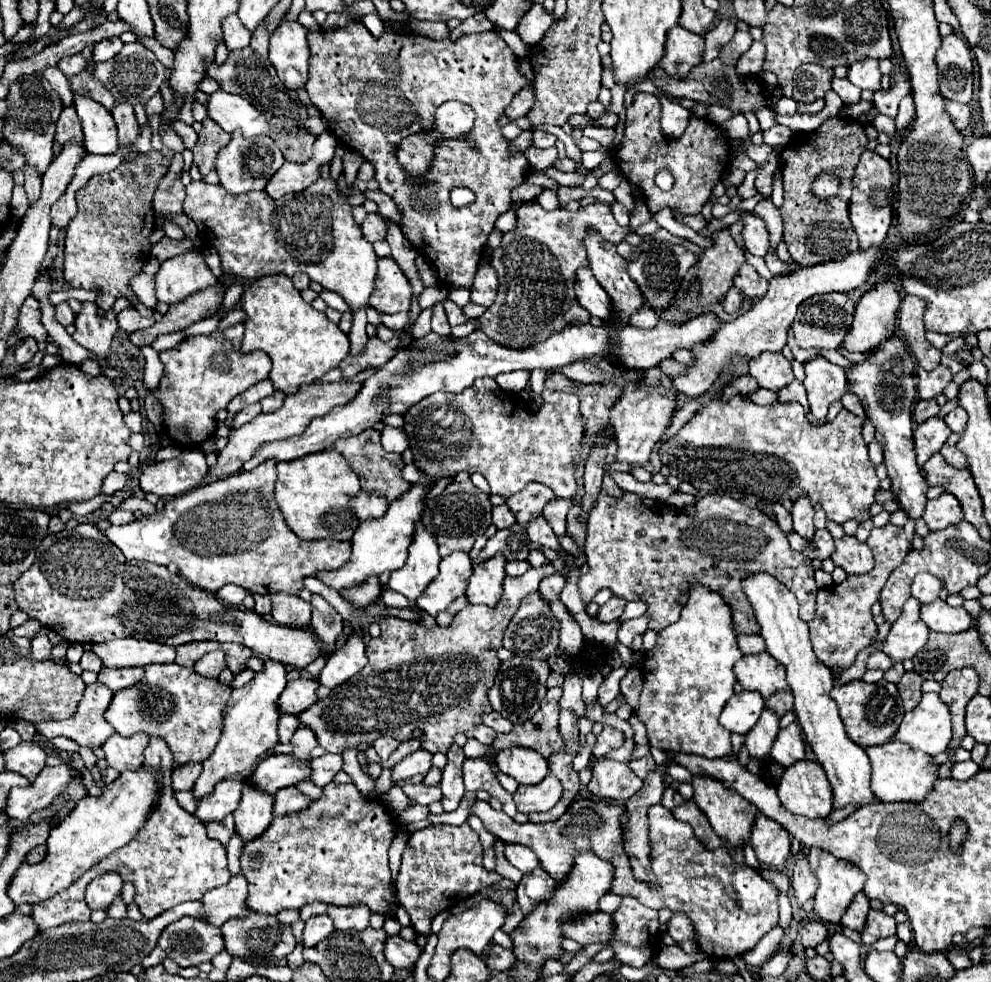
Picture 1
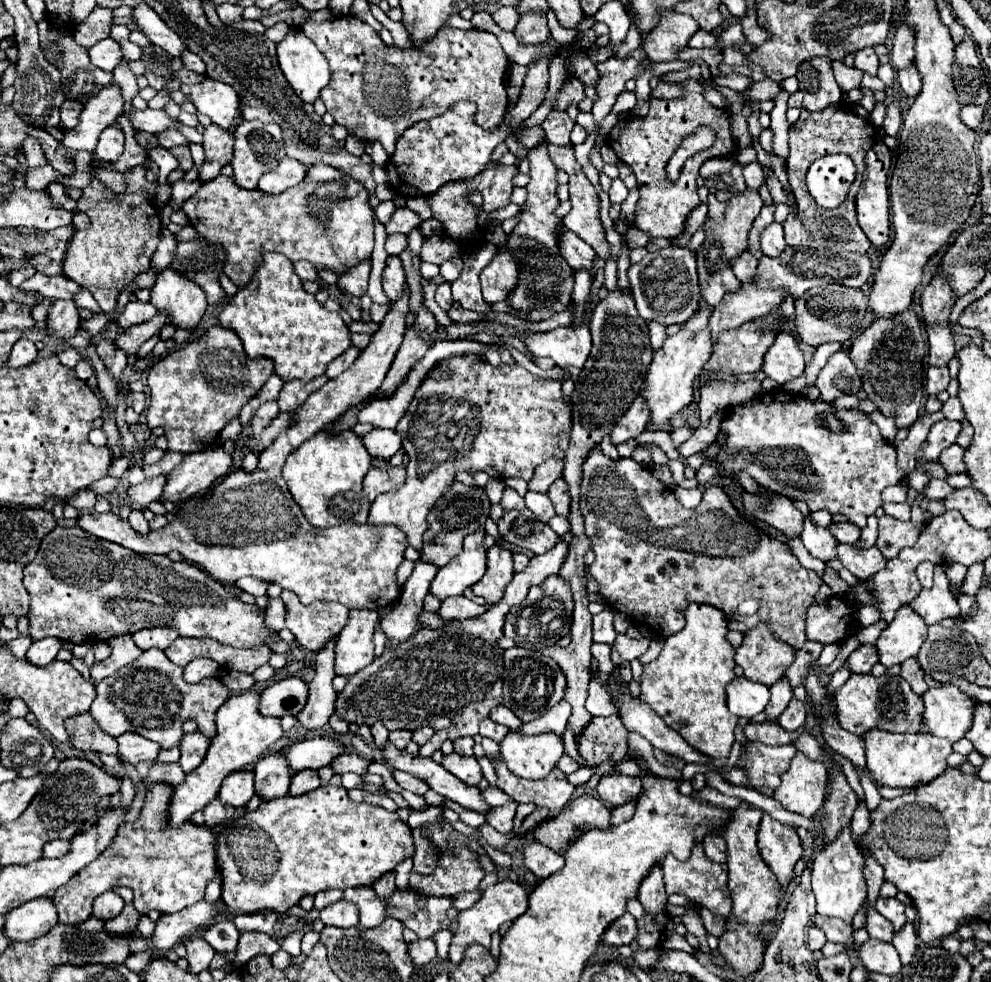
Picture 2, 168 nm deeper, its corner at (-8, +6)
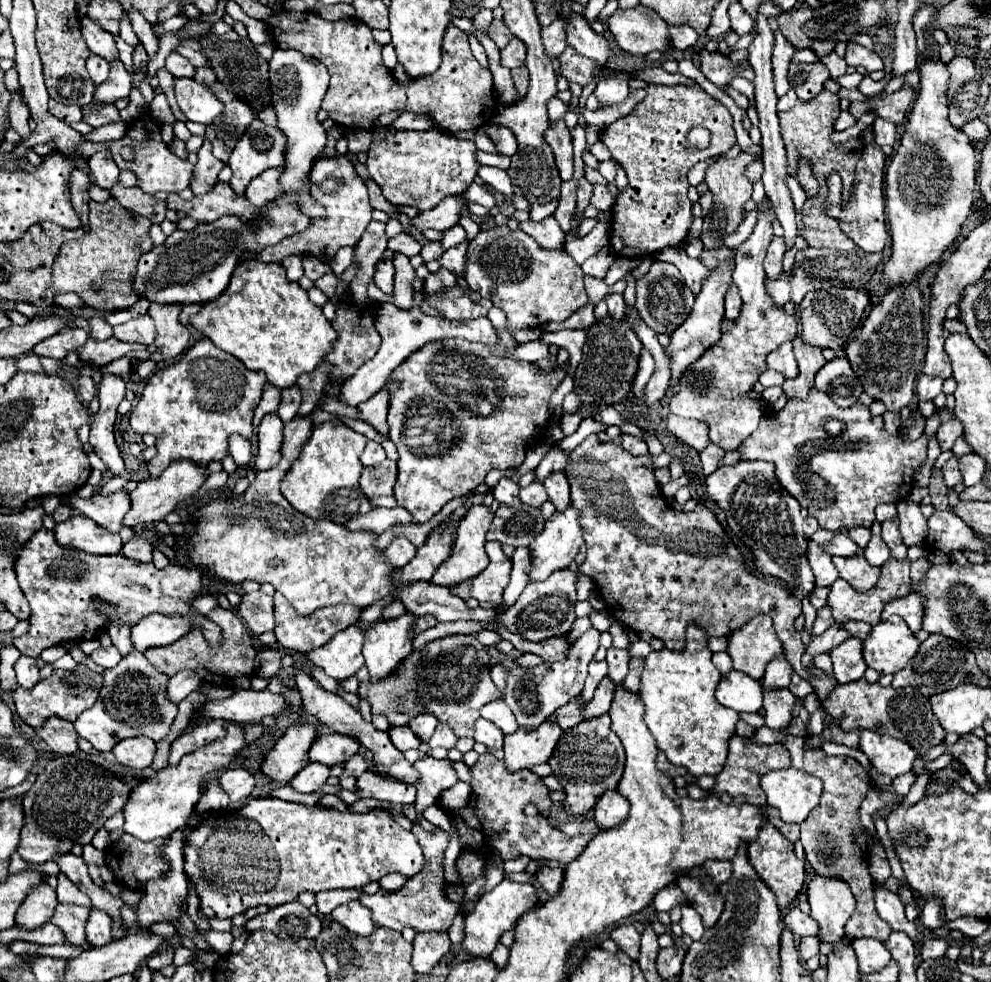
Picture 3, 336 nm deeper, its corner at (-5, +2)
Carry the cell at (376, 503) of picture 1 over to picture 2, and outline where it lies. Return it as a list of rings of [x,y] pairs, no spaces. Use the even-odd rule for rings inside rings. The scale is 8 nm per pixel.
[[[388,464],[388,468],[376,468],[372,466],[364,478],[364,494],[368,496],[370,502],[374,502],[374,498],[378,494],[384,494],[388,490],[392,490],[394,486],[400,486],[404,482],[406,470],[404,466],[392,466]]]

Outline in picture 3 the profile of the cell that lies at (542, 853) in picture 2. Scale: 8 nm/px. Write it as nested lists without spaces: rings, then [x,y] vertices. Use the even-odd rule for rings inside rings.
[[[543,866],[543,868],[539,868],[537,874],[535,874],[535,882],[537,882],[549,896],[557,894],[561,880],[563,880],[563,870],[561,870],[561,868]]]

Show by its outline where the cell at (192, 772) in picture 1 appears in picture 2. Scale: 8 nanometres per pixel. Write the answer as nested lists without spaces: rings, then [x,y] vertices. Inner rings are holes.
[[[192,732],[184,734],[180,740],[180,766],[184,772],[192,772],[206,756],[210,740],[202,732]]]

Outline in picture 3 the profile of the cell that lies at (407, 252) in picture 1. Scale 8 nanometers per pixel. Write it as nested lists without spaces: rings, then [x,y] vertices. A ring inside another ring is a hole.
[[[381,388],[377,394],[373,394],[365,404],[359,404],[359,410],[363,414],[363,420],[377,428],[381,434],[387,434],[387,412],[389,412],[389,388]]]

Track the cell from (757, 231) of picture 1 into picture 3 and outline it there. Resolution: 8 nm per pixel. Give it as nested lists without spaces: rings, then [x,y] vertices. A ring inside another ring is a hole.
[[[773,236],[771,244],[769,244],[769,248],[767,248],[765,262],[763,262],[763,266],[765,266],[765,274],[767,274],[769,278],[775,278],[775,276],[781,274],[781,270],[783,270],[781,262],[783,262],[783,254],[785,254],[785,250],[787,250],[787,248],[785,248],[785,240],[779,238],[779,236]]]

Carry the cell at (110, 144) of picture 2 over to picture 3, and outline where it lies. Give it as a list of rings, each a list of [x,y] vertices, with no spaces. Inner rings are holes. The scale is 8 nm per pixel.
[[[99,150],[89,158],[89,168],[91,174],[95,176],[95,184],[99,188],[111,188],[117,182],[119,176],[119,168],[117,164],[113,164],[113,158],[109,156],[109,150]]]

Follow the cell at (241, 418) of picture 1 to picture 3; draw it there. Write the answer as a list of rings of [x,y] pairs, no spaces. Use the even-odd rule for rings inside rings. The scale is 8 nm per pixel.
[[[277,412],[263,416],[261,424],[257,426],[257,438],[259,438],[259,450],[253,468],[255,472],[269,470],[279,462],[279,448],[283,438],[283,422],[277,416]]]

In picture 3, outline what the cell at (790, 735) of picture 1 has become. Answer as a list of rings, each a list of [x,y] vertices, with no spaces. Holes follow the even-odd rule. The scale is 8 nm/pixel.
[[[765,690],[763,692],[763,708],[765,708],[765,726],[773,730],[783,730],[793,720],[793,708],[797,704],[797,696],[791,690]]]

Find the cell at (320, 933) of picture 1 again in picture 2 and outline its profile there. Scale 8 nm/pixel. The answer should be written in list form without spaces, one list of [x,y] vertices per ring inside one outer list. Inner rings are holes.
[[[338,900],[336,904],[326,906],[324,910],[320,910],[320,918],[326,926],[340,926],[340,928],[350,928],[350,926],[358,926],[360,918],[358,918],[358,908],[346,900]]]

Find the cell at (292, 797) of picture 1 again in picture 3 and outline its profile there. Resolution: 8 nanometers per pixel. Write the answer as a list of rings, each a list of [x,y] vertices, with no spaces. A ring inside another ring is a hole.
[[[311,762],[311,764],[307,764],[307,766],[291,780],[291,788],[297,790],[297,792],[315,792],[315,790],[319,790],[319,788],[325,784],[327,778],[329,778],[329,766]]]

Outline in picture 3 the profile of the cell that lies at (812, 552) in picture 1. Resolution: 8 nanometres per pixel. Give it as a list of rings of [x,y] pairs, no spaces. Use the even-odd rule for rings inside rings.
[[[853,528],[853,530],[849,530],[849,538],[855,544],[859,544],[861,548],[865,548],[867,542],[869,542],[869,538],[871,538],[871,530],[869,528]]]

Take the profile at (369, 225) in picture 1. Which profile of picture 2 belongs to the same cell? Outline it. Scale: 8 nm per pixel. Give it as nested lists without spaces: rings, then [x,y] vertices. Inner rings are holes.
[[[400,208],[400,210],[394,212],[392,220],[388,222],[386,232],[388,232],[388,234],[396,234],[396,232],[400,232],[400,234],[410,234],[410,232],[412,232],[414,228],[418,228],[420,224],[422,224],[422,218],[420,218],[418,214],[414,214],[414,212],[408,210],[408,208]]]

